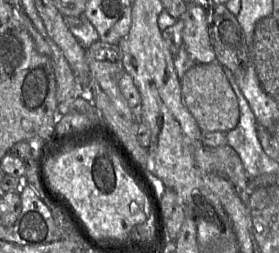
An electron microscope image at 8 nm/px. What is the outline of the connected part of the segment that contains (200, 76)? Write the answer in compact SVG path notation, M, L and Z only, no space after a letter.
M217 60L195 64L180 79L180 84L183 102L201 131L226 134L238 125L240 118L238 100L224 66Z

